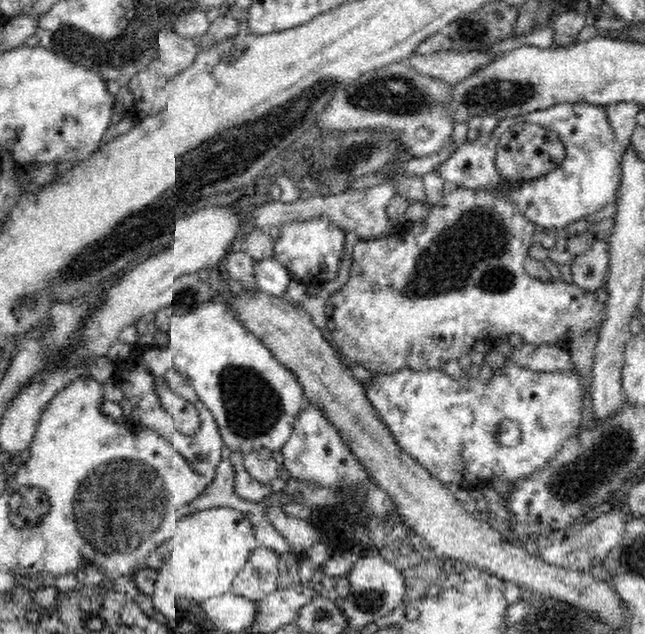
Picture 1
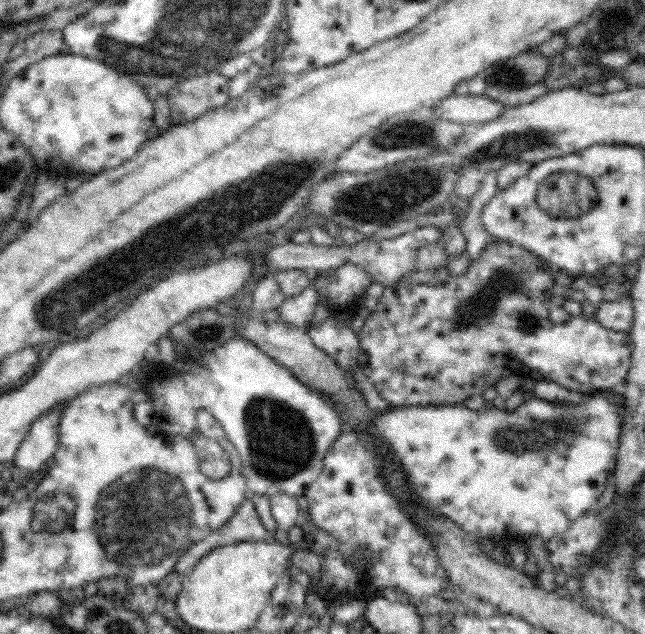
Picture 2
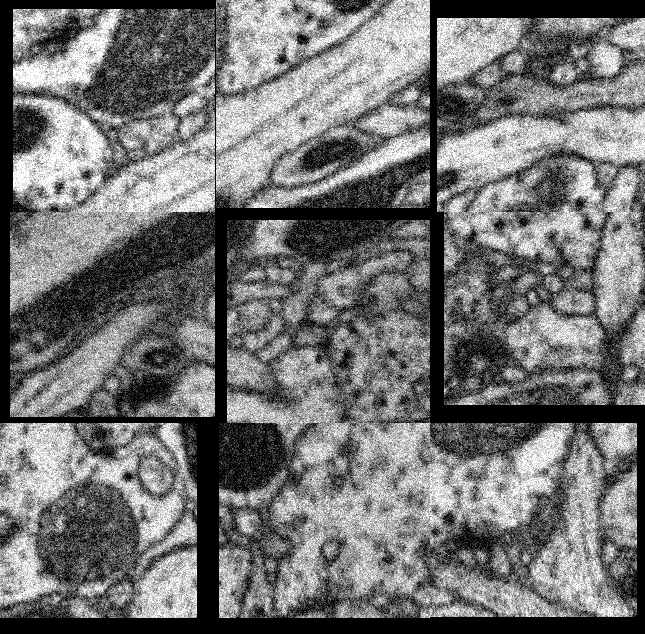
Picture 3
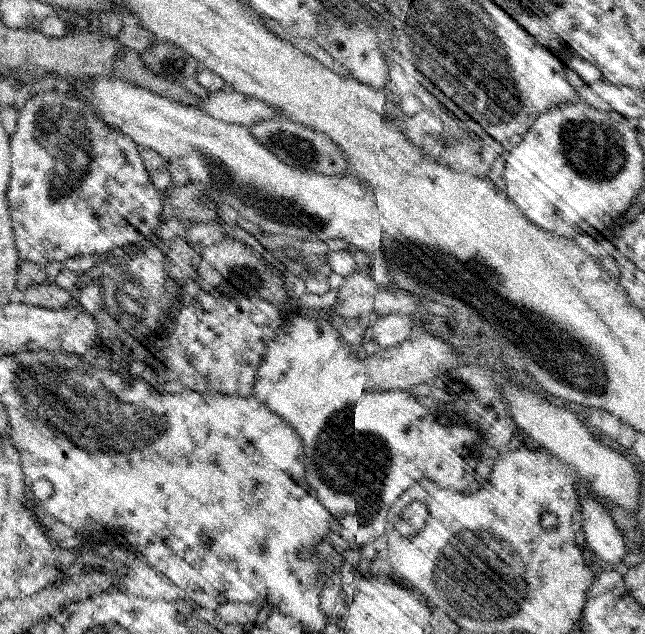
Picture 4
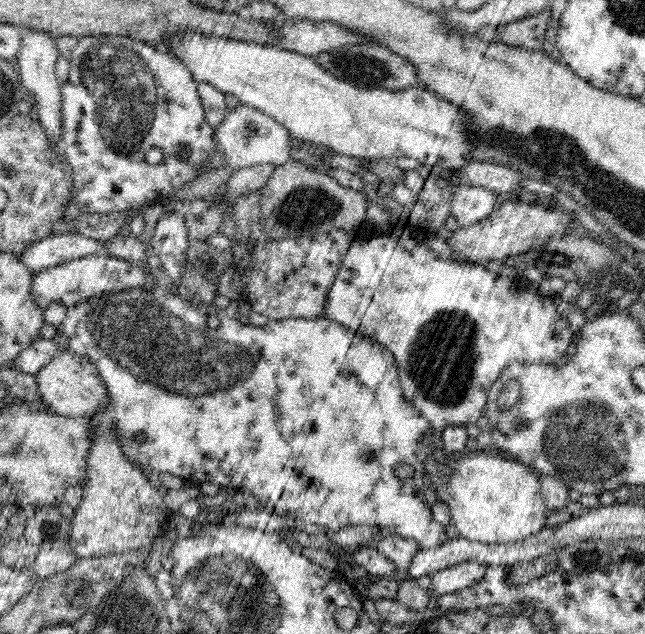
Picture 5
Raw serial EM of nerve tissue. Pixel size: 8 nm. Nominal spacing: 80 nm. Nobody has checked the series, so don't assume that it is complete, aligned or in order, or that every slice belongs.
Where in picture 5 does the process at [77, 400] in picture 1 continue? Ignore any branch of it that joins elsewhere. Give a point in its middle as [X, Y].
[585, 423]

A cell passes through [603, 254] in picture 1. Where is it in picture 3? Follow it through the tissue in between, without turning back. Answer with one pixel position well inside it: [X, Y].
[570, 302]

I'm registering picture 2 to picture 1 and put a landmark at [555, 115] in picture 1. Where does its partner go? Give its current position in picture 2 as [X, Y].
[593, 160]

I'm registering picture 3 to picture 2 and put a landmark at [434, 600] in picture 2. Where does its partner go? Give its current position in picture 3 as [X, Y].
[407, 597]

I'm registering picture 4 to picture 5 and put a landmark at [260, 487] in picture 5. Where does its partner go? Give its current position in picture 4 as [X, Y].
[158, 554]

